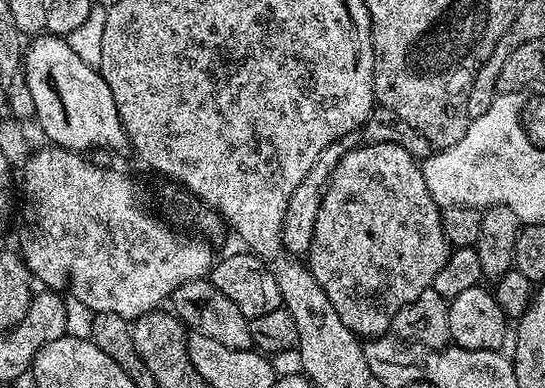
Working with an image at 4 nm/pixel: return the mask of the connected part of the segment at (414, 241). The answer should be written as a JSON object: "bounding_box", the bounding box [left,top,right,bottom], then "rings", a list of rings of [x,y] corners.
{"bounding_box":[306,142,450,340],"rings":[[[377,142],[356,144],[338,160],[334,172],[328,177],[328,186],[324,190],[322,204],[316,213],[314,232],[306,255],[306,265],[314,276],[314,280],[322,284],[322,292],[326,292],[326,300],[334,304],[334,312],[338,312],[342,324],[346,324],[346,328],[350,328],[361,339],[371,340],[387,335],[391,331],[392,317],[396,315],[398,308],[410,304],[410,300],[418,300],[418,296],[422,296],[422,292],[431,287],[434,276],[438,276],[438,268],[446,264],[450,247],[442,232],[441,213],[442,207],[434,200],[434,196],[430,196],[430,188],[426,188],[426,180],[420,171],[420,162],[413,158],[410,152],[406,152],[406,148],[398,148],[398,144],[378,144]]]}

